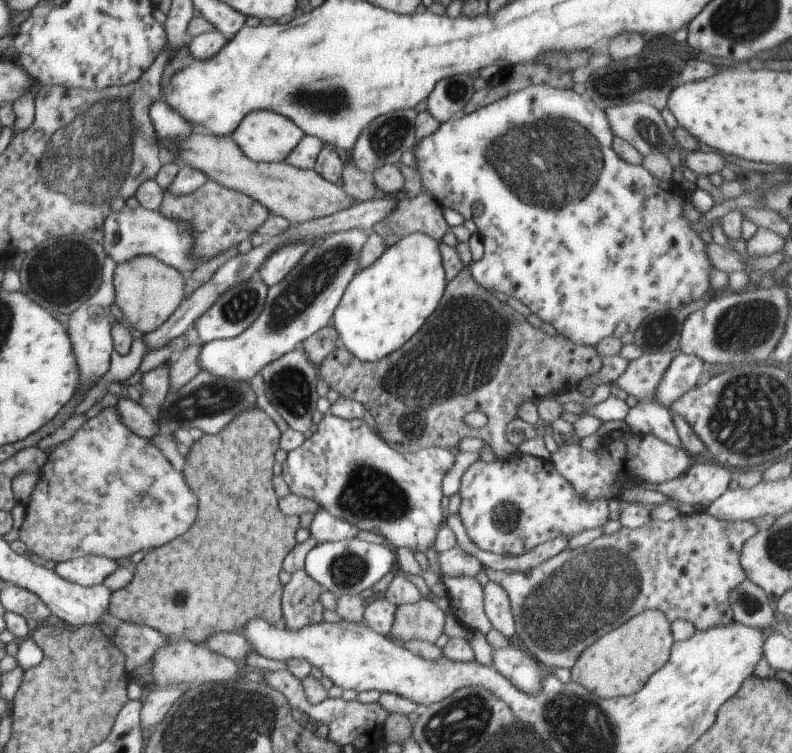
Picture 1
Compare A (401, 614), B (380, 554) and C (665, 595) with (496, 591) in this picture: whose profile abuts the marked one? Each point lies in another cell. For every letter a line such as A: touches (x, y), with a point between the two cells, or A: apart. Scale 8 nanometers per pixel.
A: apart
B: apart
C: touches (509, 600)

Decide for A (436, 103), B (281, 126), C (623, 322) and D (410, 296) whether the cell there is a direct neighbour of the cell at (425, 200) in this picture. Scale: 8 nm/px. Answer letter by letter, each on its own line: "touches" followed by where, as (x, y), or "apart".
A: apart
B: apart
C: touches (434, 198)
D: touches (422, 233)

